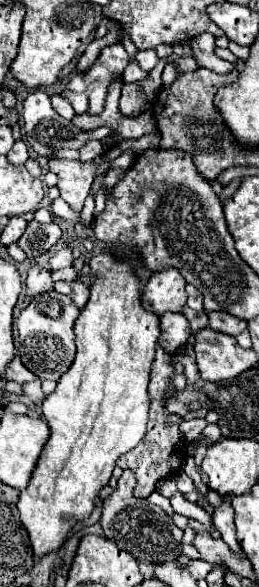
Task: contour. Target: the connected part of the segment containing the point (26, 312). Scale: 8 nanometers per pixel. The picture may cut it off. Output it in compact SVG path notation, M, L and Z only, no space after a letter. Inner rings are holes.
M42 292L22 310L18 318L18 354L22 362L38 374L40 380L58 380L62 372L66 372L74 360L76 346L74 346L74 322L80 310L72 302L70 296L60 292Z

